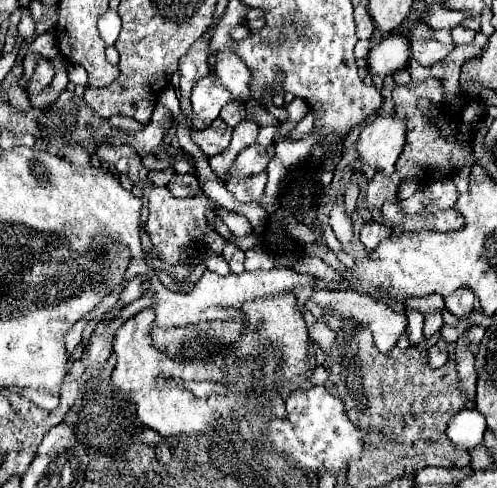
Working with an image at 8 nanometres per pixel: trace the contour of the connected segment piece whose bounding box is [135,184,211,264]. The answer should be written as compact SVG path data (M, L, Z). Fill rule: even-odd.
M135 184L143 190L143 194L147 196L149 200L149 220L147 220L147 234L155 246L155 252L157 256L167 262L167 264L177 264L181 252L189 246L195 246L201 238L201 226L207 224L207 214L211 212L209 208L209 200L207 196L199 194L199 196L193 196L193 198L175 198L171 196L171 192L167 188L161 188L161 186L151 186L151 188L143 188L143 184Z

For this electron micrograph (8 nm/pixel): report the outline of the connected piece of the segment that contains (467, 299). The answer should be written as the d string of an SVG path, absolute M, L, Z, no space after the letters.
M459 288L459 290L455 290L455 294L451 294L451 296L445 298L445 308L451 314L463 318L463 316L467 316L473 310L473 306L475 306L473 302L475 302L475 296L471 294L471 290Z

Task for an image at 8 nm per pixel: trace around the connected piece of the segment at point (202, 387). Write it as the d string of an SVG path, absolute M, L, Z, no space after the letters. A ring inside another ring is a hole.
M187 382L185 388L191 390L193 394L197 394L197 396L209 396L211 392L215 392L215 394L225 394L227 392L225 386L213 384L213 382Z

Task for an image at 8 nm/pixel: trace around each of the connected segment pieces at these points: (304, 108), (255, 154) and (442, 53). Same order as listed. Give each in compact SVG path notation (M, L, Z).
M295 98L289 106L285 106L287 112L289 112L289 122L299 122L307 112L309 112L309 106L307 102L303 102L301 98Z
M251 144L249 148L245 148L233 168L231 168L231 176L239 174L239 176L253 176L253 174L261 174L267 170L267 164L269 164L269 154L267 150L261 146L261 144Z
M413 40L411 42L411 58L415 58L421 66L431 66L431 64L443 60L451 50L453 50L453 46L445 46L435 40L423 40L423 42Z

